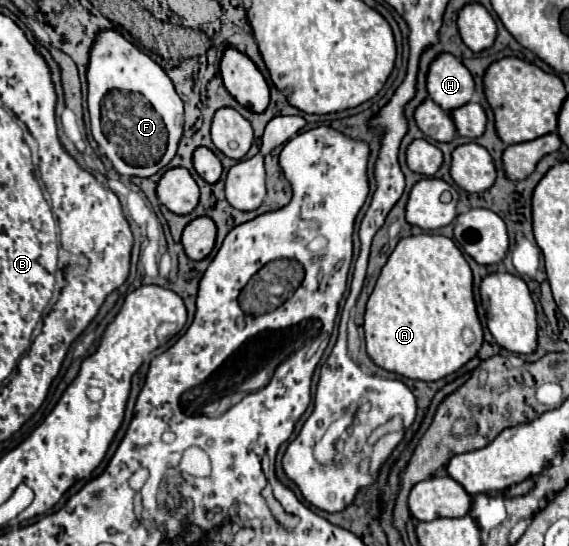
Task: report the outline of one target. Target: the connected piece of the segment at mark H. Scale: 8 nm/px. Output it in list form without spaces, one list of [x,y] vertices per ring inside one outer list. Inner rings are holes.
[[[442,53],[430,65],[428,93],[442,109],[454,111],[472,99],[474,79],[460,59],[450,53]]]

